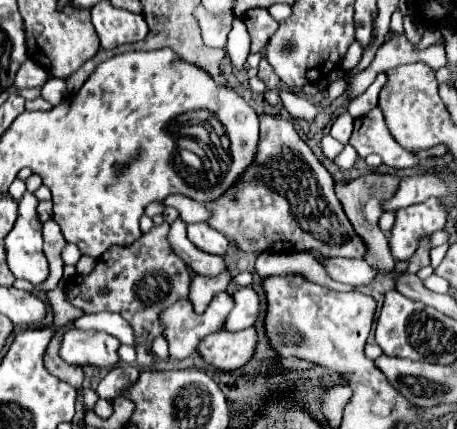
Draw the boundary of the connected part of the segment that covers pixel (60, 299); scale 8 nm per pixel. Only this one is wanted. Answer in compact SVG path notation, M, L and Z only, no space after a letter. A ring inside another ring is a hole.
M58 286L52 291L47 293L47 301L54 314L54 324L57 324L59 328L69 324L69 321L73 321L83 315L83 312L70 305L66 300L66 288L65 286ZM62 288L62 289L60 289Z

